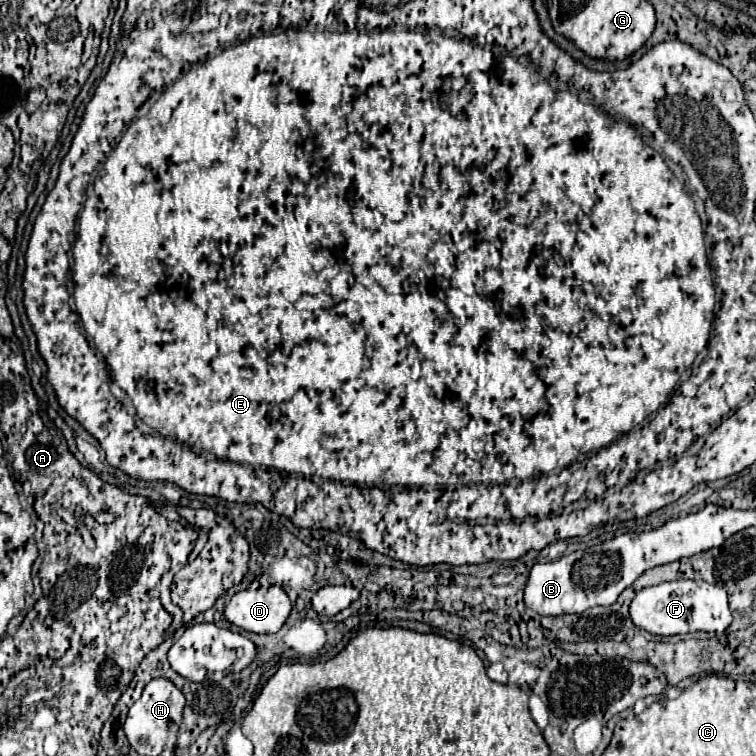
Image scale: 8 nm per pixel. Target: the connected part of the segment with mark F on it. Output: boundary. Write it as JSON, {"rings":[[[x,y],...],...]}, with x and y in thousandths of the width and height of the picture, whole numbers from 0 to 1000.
{"rings":[[[893,767],[851,778],[840,786],[832,812],[840,828],[869,841],[893,841],[909,836],[946,836],[954,839],[967,825],[967,807],[962,802],[962,783],[930,767]]]}

